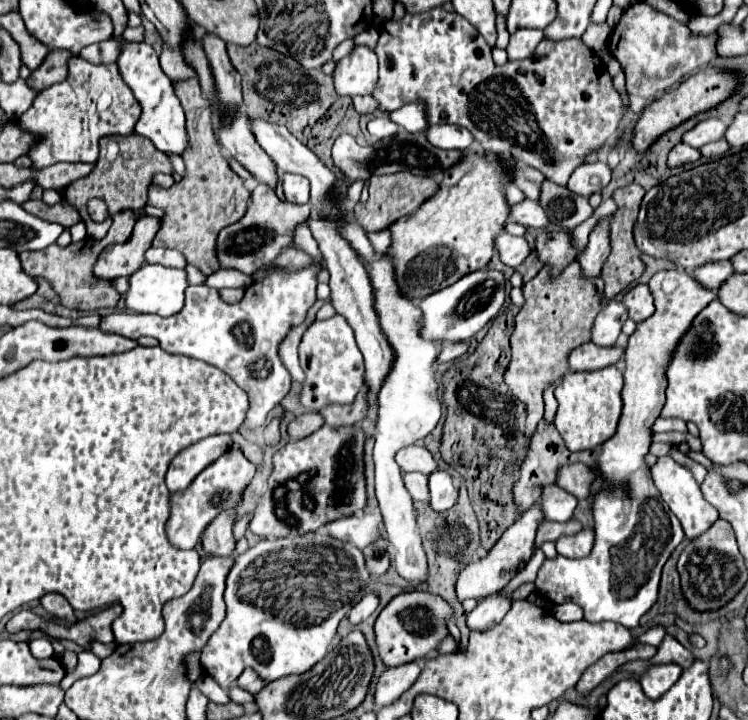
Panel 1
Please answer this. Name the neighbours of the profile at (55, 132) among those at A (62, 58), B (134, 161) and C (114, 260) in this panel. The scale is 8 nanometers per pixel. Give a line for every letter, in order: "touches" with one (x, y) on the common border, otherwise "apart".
A: touches (59, 81)
B: touches (109, 136)
C: apart

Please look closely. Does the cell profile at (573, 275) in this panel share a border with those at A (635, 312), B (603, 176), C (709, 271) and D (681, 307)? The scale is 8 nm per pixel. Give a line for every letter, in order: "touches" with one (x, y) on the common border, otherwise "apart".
A: apart
B: apart
C: apart
D: apart

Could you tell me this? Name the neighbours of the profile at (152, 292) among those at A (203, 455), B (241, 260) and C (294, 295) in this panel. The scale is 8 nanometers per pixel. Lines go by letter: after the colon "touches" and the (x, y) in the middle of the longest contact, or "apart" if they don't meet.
A: apart
B: apart
C: touches (161, 315)

